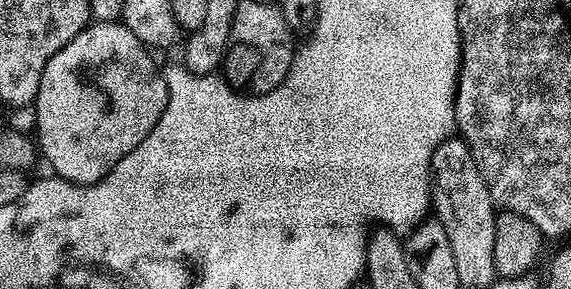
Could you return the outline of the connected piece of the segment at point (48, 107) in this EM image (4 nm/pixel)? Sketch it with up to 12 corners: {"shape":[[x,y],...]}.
{"shape":[[121,21],[45,65],[37,147],[101,181],[157,125],[167,86]]}

